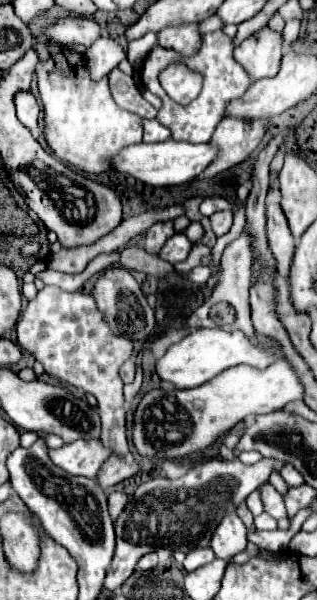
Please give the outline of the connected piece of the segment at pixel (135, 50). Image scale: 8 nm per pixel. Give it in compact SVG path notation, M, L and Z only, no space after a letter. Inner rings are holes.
M149 32L149 34L145 34L143 38L133 40L133 42L129 44L129 50L127 50L127 60L129 60L129 64L131 64L131 66L133 66L133 70L135 70L135 74L133 74L135 81L139 78L141 58L143 58L143 56L149 52L149 48L153 48L153 46L155 46L155 32Z

